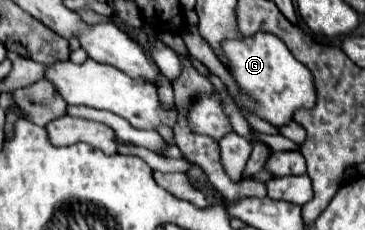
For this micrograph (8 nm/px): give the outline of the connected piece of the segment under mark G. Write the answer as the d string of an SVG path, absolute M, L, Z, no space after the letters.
M256 33L254 37L242 37L240 41L224 41L222 47L232 65L232 77L244 93L240 97L232 97L236 103L244 103L276 127L292 121L296 109L314 107L316 91L310 71L292 57L288 47L278 37L270 33Z

